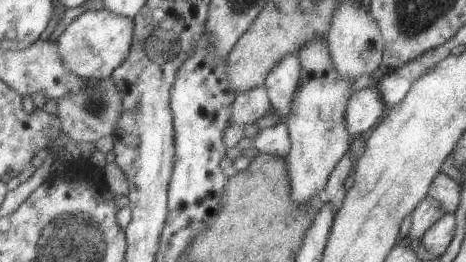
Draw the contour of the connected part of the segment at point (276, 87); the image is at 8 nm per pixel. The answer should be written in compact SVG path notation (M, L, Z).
M295 53L286 54L273 65L266 76L266 93L273 110L285 119L294 90L297 88L300 64Z

